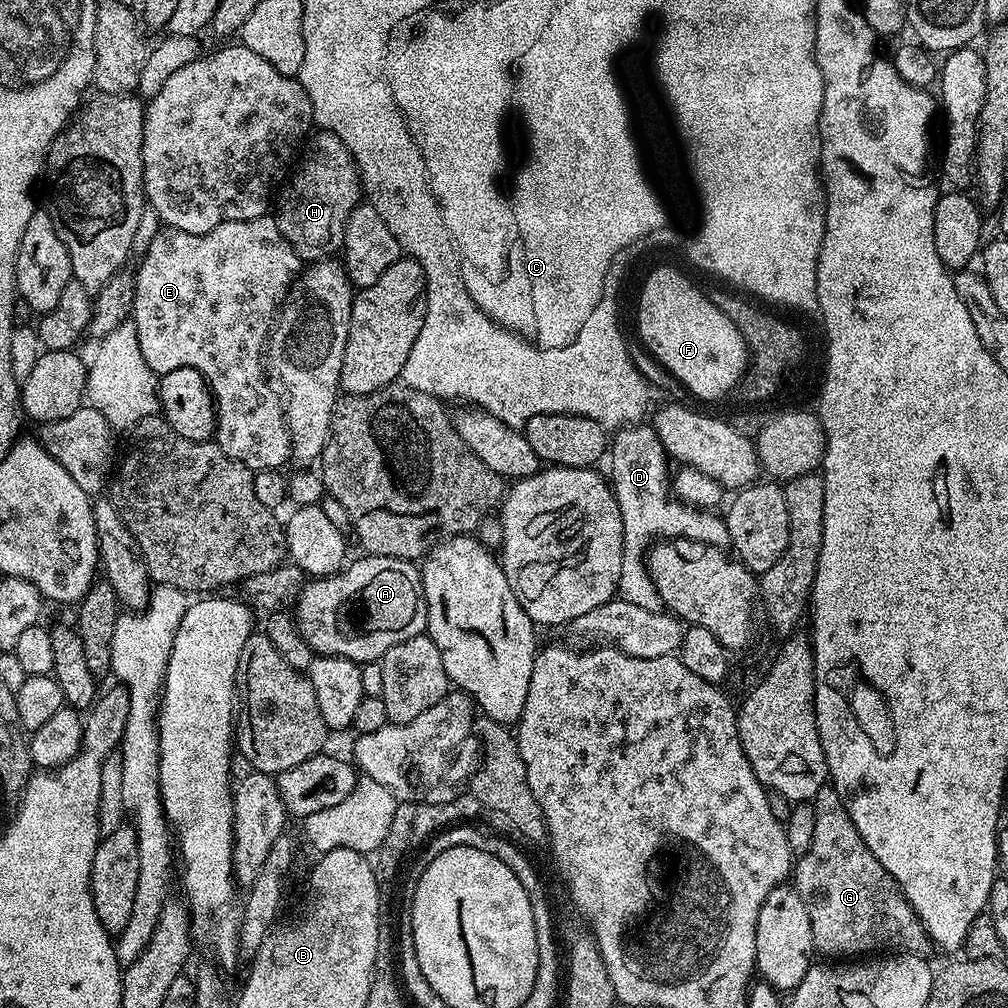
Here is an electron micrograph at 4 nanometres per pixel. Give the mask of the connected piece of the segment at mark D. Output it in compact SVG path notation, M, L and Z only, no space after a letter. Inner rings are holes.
M625 426L610 440L610 460L612 456L612 492L618 502L624 527L624 549L622 550L622 574L618 574L616 587L619 599L634 602L642 610L661 611L660 595L655 582L650 578L646 557L649 548L661 538L676 538L687 533L693 540L717 546L725 543L728 526L708 510L689 510L670 491L670 457L655 428L651 426Z

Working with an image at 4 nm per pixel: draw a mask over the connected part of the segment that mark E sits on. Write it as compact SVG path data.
M265 214L253 220L235 220L234 222L222 222L214 226L206 234L186 234L186 230L177 228L161 227L161 232L148 244L148 249L144 252L144 257L140 260L140 270L135 271L136 289L134 290L134 302L130 313L131 323L136 326L138 334L138 346L142 346L142 358L146 358L146 366L155 372L157 377L165 376L170 370L179 368L193 368L202 374L208 381L208 387L212 389L212 399L216 401L216 435L214 443L234 462L242 462L246 467L252 469L253 473L261 472L267 468L283 469L284 463L289 463L292 455L292 443L288 427L284 421L284 405L277 389L270 383L266 375L266 345L268 343L268 333L274 327L274 317L278 312L278 305L282 297L292 286L292 281L300 275L302 271L302 261L290 242L282 234L282 230L277 226L275 219L271 215Z

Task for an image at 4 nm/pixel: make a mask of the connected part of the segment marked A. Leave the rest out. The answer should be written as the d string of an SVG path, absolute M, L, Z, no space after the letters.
M364 554L361 557L361 560L353 564L351 561L332 576L309 579L294 600L294 619L302 638L306 638L313 653L341 656L364 666L367 660L379 661L386 650L390 650L390 646L398 646L398 642L406 642L406 638L421 635L428 627L428 607L420 581L420 568L413 561L399 560L396 556Z

